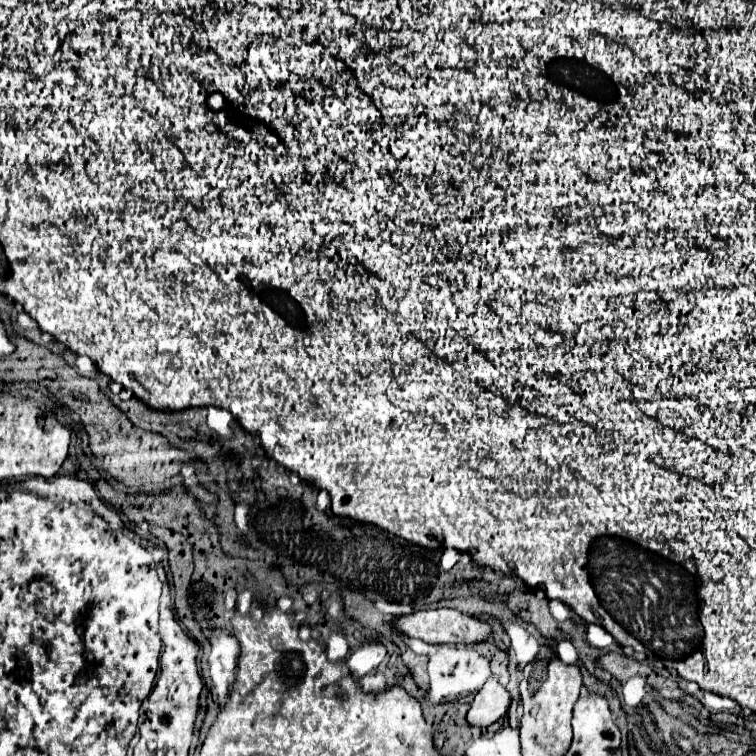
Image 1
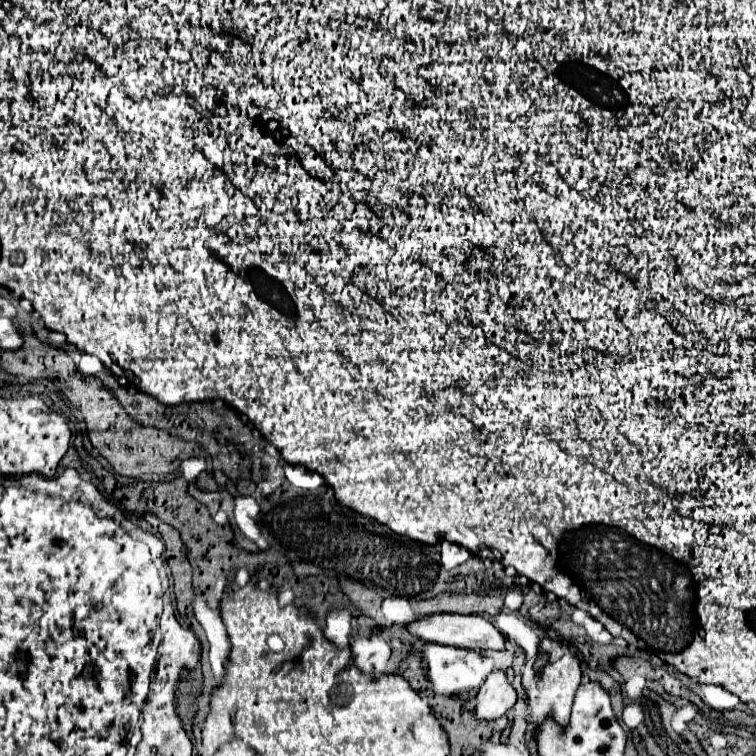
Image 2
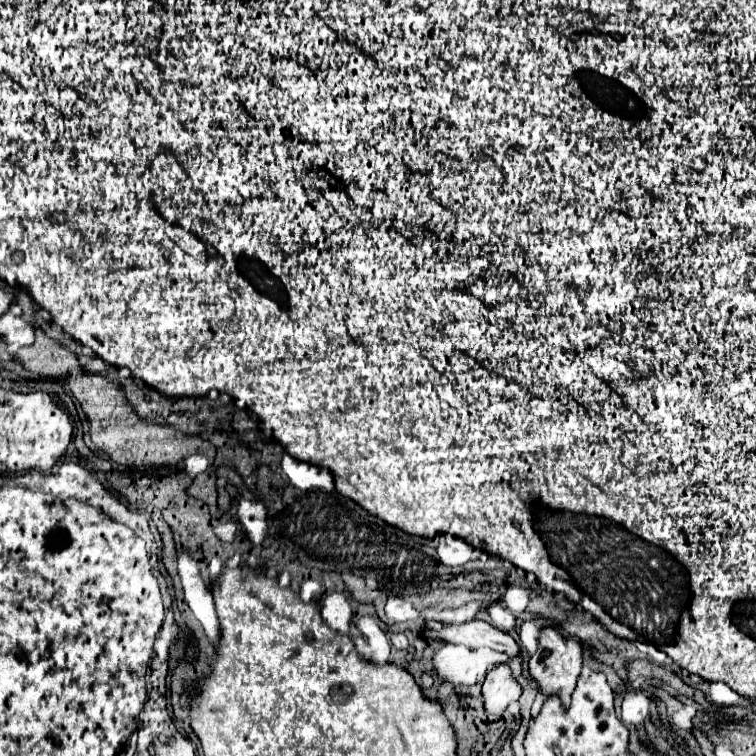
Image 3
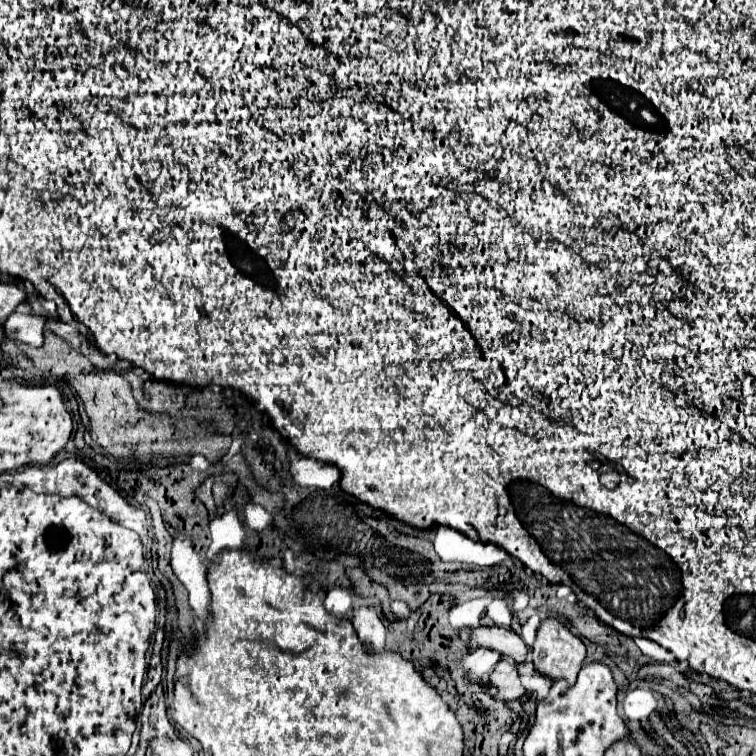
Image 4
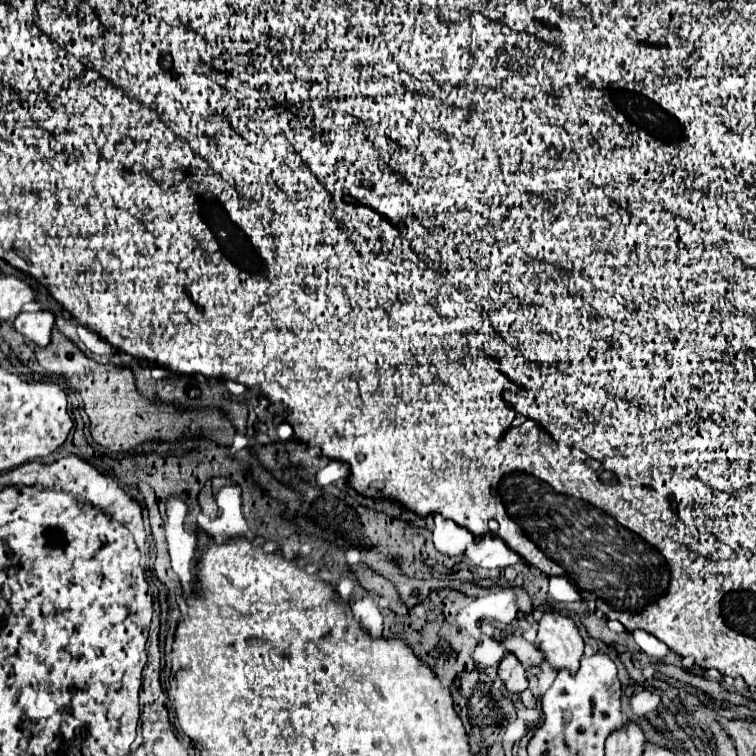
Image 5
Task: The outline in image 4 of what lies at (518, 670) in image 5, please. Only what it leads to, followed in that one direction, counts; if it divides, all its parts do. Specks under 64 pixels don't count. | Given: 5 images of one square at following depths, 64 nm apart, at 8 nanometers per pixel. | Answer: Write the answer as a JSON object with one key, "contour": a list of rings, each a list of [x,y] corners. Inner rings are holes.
{"contour":[[[498,662],[494,672],[490,674],[490,682],[492,688],[496,688],[494,698],[502,700],[502,702],[510,702],[510,700],[518,700],[524,696],[524,686],[520,684],[520,676],[516,670],[514,662]]]}

